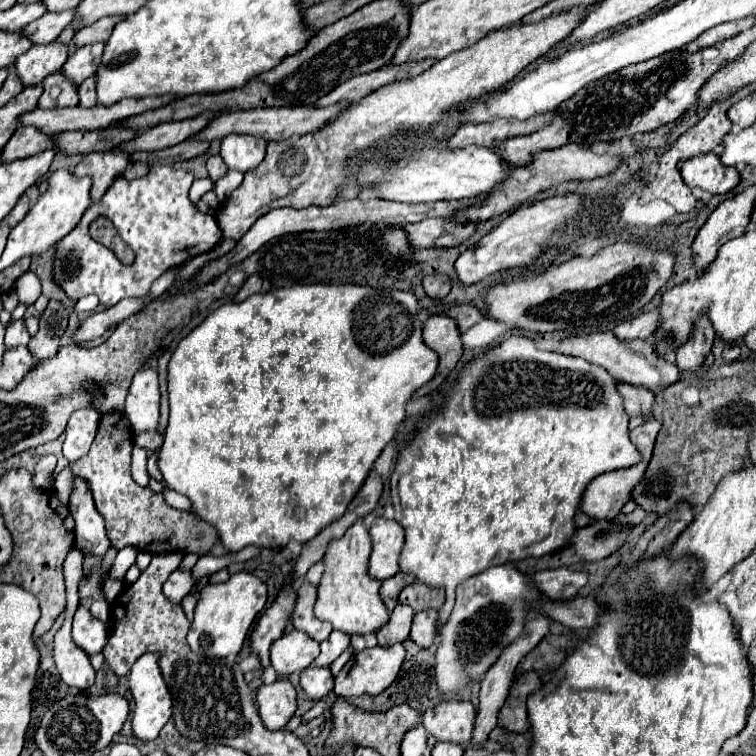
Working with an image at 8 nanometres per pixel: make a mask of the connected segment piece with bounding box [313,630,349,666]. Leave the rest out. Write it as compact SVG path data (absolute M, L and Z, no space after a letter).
M333 630L327 640L321 642L321 654L315 658L315 666L329 666L335 658L339 658L349 646L349 636Z

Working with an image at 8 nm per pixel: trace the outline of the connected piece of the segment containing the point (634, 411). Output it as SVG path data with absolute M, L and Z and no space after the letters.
M617 382L617 390L623 396L623 406L629 416L645 416L647 420L651 418L651 406L655 400L653 392L625 382Z

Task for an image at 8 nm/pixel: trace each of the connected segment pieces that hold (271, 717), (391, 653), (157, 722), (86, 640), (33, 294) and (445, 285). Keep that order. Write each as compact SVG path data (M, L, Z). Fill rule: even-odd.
M289 680L261 684L257 688L257 710L269 730L283 730L297 710L293 684Z
M397 642L395 646L375 646L375 648L365 648L361 652L357 652L337 674L335 678L335 696L343 696L343 698L355 698L355 696L363 696L363 694L381 694L397 676L401 664L405 658L405 646L401 642Z
M145 654L141 656L129 672L129 692L133 696L133 718L131 718L131 728L133 734L147 742L147 740L155 740L159 730L165 726L165 722L171 718L171 696L169 690L165 686L165 680L161 676L159 670L159 654Z
M79 604L73 616L73 642L87 654L97 654L107 642L107 624L97 620L85 604Z
M27 270L25 274L21 274L15 282L15 290L17 290L17 296L23 304L33 304L39 296L41 296L41 284L39 284L39 278Z
M427 276L423 280L423 288L429 298L445 298L451 290L451 278L449 276Z

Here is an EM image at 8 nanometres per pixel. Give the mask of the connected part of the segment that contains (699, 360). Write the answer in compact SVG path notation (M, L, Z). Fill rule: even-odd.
M699 318L695 322L695 334L677 350L677 368L679 370L695 370L703 364L705 356L711 352L715 338L715 330L707 318Z

